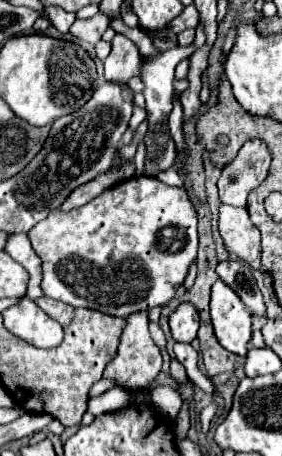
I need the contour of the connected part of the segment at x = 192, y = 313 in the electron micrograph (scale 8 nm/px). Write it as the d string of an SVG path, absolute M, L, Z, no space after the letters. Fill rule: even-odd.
M181 303L169 317L171 335L177 343L191 343L197 337L199 313L191 303Z

